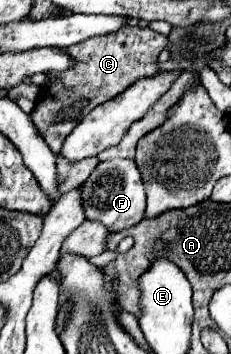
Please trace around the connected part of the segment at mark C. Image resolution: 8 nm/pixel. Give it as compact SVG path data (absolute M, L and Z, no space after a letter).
M134 25L134 27L124 27L124 31L104 35L100 39L86 39L84 43L72 45L70 55L78 59L78 65L62 73L48 73L56 77L58 83L52 83L46 89L46 93L32 111L32 121L46 139L52 153L60 153L64 139L78 125L78 119L60 119L60 115L80 115L80 119L84 119L96 105L116 97L136 79L156 75L158 71L156 61L160 51L166 47L166 43L168 43L166 35L152 31L150 27Z

